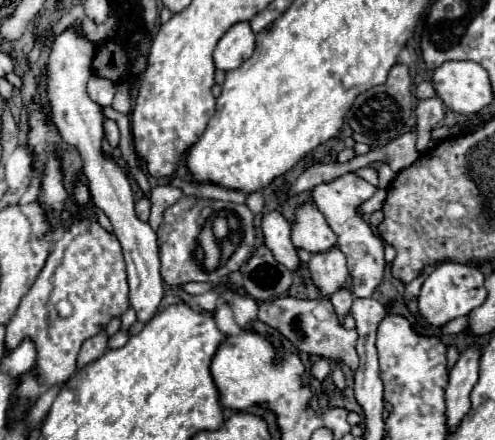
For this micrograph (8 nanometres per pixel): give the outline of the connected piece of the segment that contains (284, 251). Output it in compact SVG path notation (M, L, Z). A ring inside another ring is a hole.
M271 211L263 215L261 229L265 245L271 249L275 259L291 271L297 271L297 253L291 243L291 223L279 211Z

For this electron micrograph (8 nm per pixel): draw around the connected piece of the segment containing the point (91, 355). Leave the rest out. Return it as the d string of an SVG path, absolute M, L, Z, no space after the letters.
M101 329L97 335L89 337L89 339L81 345L81 351L79 351L79 355L77 355L77 365L79 365L79 369L85 367L87 363L91 363L93 359L99 359L99 357L107 351L107 341L109 341L109 337L107 337L105 329Z

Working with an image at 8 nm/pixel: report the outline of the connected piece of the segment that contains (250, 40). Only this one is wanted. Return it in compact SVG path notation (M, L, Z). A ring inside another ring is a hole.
M235 23L217 43L217 49L213 53L215 67L221 71L231 71L241 67L249 55L253 55L255 49L255 33L251 31L249 23Z

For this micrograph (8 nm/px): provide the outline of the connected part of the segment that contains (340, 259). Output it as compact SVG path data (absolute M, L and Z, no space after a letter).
M333 247L333 251L325 251L325 255L311 255L309 271L313 285L325 297L331 297L335 291L339 291L349 277L345 255L337 247Z

